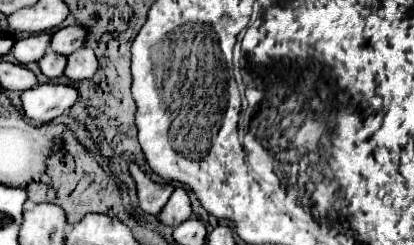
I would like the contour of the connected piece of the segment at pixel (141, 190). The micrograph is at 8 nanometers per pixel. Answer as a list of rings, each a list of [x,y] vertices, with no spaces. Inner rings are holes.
[[[134,162],[130,164],[130,174],[136,180],[140,208],[144,212],[148,212],[148,214],[158,214],[166,206],[166,202],[168,202],[168,198],[170,198],[170,194],[174,190],[174,186],[166,184],[166,182],[154,182]]]

